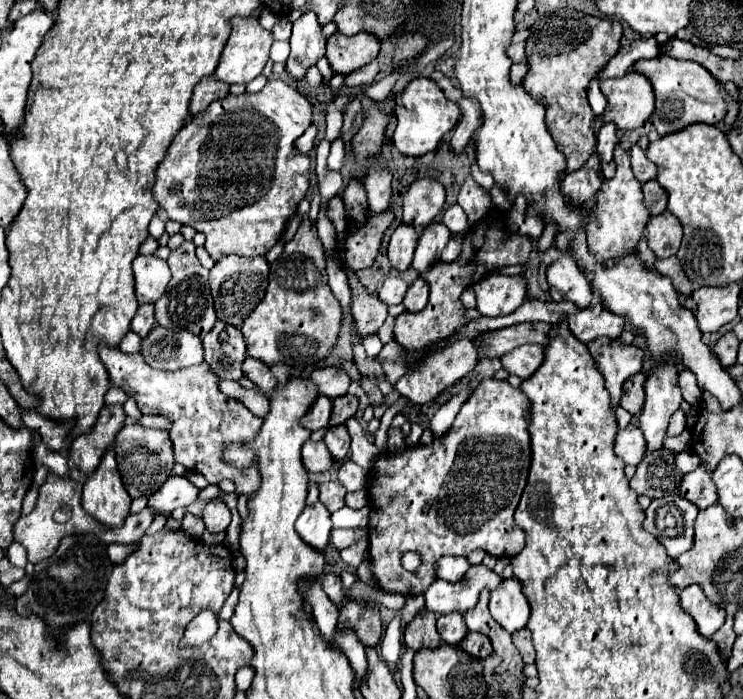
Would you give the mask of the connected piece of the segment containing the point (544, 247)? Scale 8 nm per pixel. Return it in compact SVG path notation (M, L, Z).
M548 223L548 225L544 227L544 233L542 233L542 237L536 241L536 249L538 249L538 255L546 253L546 251L552 247L552 239L554 239L554 233L556 233L556 227L554 227L554 223Z

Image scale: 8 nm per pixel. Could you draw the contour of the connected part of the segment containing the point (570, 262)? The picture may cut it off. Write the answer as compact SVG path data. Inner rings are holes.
M560 257L548 267L550 295L554 301L572 301L578 309L590 307L590 283L576 261L570 257Z

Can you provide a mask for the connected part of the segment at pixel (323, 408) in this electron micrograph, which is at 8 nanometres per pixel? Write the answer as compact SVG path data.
M320 395L310 409L306 411L306 415L300 419L300 425L306 427L308 431L316 431L316 429L324 429L328 427L328 419L330 419L330 409L332 409L332 401L324 395Z

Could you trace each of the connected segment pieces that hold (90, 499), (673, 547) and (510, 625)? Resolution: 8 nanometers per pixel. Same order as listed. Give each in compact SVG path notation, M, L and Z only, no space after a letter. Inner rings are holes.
M108 449L98 469L84 483L82 507L98 523L106 525L108 529L118 529L130 513L130 501L132 499L126 493L116 469L114 451Z
M666 495L650 503L642 527L666 547L672 559L676 559L680 553L692 547L696 515L698 507L694 507L690 501L680 495Z
M504 579L502 585L492 591L490 613L510 633L526 627L530 619L530 603L518 579Z

